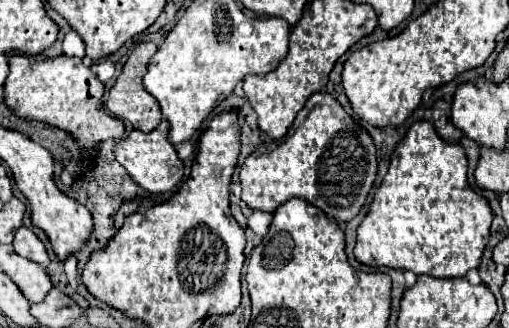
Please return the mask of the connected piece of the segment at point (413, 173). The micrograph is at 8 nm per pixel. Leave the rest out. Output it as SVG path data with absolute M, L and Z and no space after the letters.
M428 121L414 123L408 135L398 143L390 159L390 169L378 187L364 221L358 227L358 241L354 247L358 263L370 267L404 269L416 275L430 275L440 279L466 277L470 269L478 269L490 239L492 209L484 197L468 187L466 167L466 155L460 145L444 143L436 135L434 125Z

